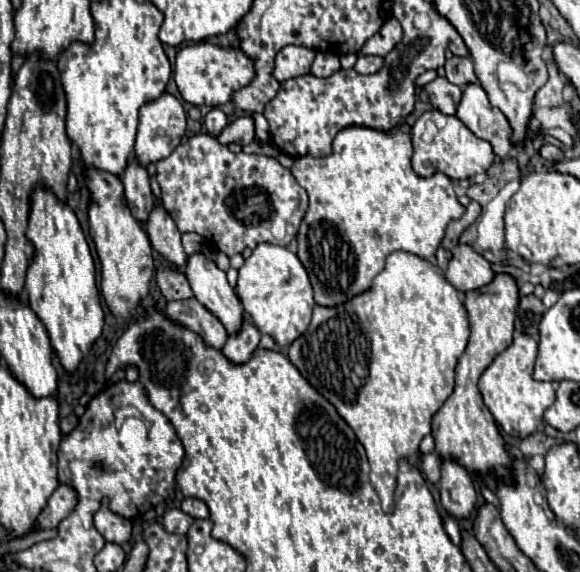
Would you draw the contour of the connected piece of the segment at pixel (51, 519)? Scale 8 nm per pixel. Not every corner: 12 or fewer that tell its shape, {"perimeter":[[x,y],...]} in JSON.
{"perimeter":[[60,484],[42,510],[40,528],[54,528],[78,504],[70,484]]}

